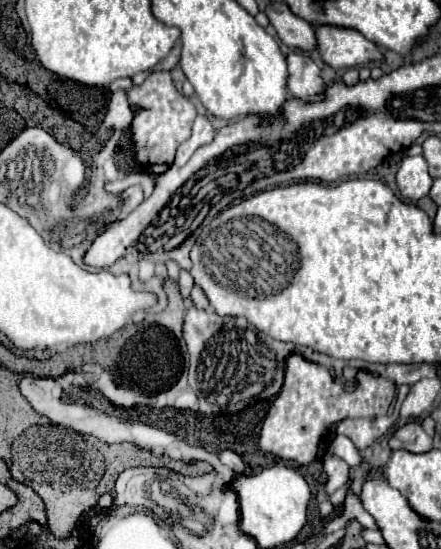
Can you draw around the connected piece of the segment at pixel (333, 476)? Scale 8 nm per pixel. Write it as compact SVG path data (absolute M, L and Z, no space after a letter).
M329 455L325 459L323 467L325 467L325 473L327 473L325 493L331 495L331 493L335 493L339 487L343 487L347 483L347 479L349 479L349 465L343 459L339 459L335 455Z

